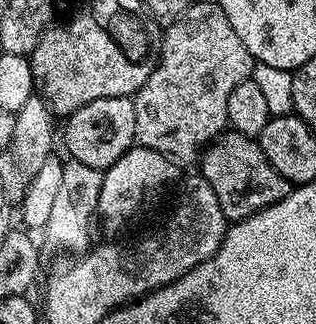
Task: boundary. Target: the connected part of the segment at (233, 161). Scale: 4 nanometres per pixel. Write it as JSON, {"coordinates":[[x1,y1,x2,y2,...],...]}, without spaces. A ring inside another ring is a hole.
{"coordinates":[[233,130,223,131,221,136,206,145,200,157,201,164,201,179,212,186,216,199,220,201,220,210,224,210,227,221,230,222,248,218,280,202,292,191,290,181,272,170,272,162,264,158,264,150,260,150,257,139]]}

